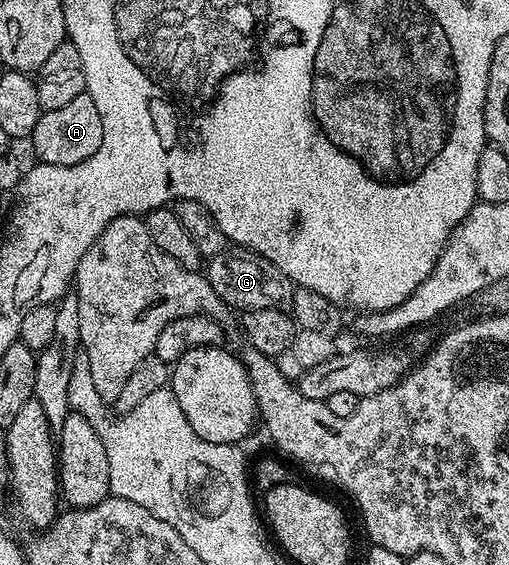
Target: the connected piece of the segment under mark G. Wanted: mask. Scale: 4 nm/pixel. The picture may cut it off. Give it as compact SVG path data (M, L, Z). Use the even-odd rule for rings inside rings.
M244 248L227 249L223 254L212 256L207 263L205 276L215 293L232 310L258 311L267 308L288 308L293 301L295 285L275 265L261 255Z

